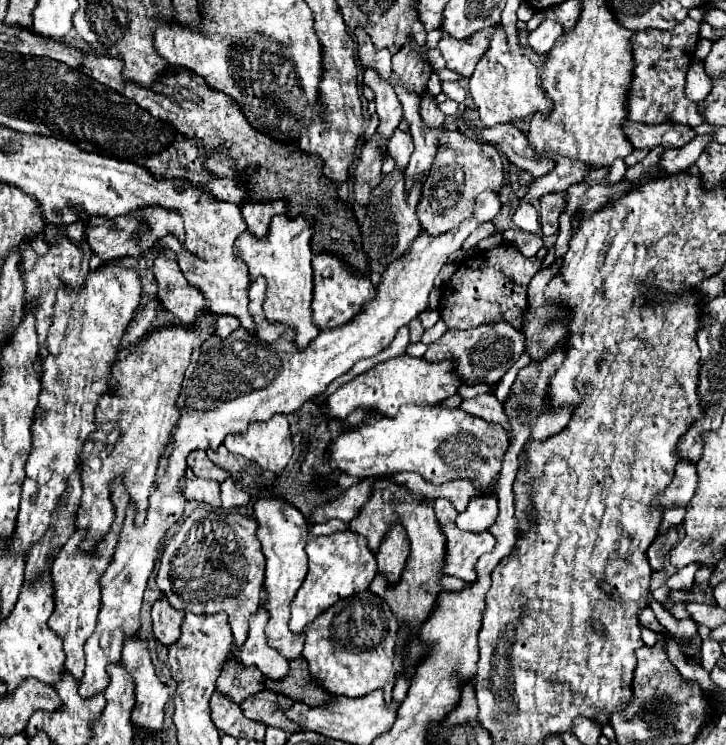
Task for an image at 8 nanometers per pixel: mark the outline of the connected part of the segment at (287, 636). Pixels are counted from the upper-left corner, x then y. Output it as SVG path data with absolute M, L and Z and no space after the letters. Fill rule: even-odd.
M264 498L254 504L254 518L258 522L256 536L262 544L262 552L266 556L266 580L264 580L264 608L268 610L270 618L266 624L266 640L276 650L282 652L282 656L290 662L296 660L302 654L304 636L294 634L288 628L290 620L290 602L296 594L296 590L302 586L306 570L308 570L308 558L304 552L304 546L308 542L308 524L304 516L290 506L288 502L280 498Z

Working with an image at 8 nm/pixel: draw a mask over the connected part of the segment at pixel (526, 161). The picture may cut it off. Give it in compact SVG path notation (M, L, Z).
M496 124L494 128L484 128L480 130L480 140L498 146L508 160L514 160L514 164L528 170L536 178L552 172L554 168L554 164L546 164L542 156L534 156L534 150L530 148L526 134L518 130L514 124Z

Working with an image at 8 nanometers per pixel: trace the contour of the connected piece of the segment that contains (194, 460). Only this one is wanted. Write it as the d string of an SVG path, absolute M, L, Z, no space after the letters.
M194 450L190 456L188 456L188 466L192 468L192 472L200 478L208 478L208 480L216 480L216 482L224 482L230 472L226 472L224 468L220 468L218 464L210 462L206 452L204 450Z

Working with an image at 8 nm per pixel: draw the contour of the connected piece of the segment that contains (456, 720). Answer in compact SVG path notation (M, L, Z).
M468 684L462 692L460 704L448 714L446 724L458 726L458 724L464 724L464 722L474 722L476 716L478 716L478 706L476 706L476 696L474 696L474 686Z

